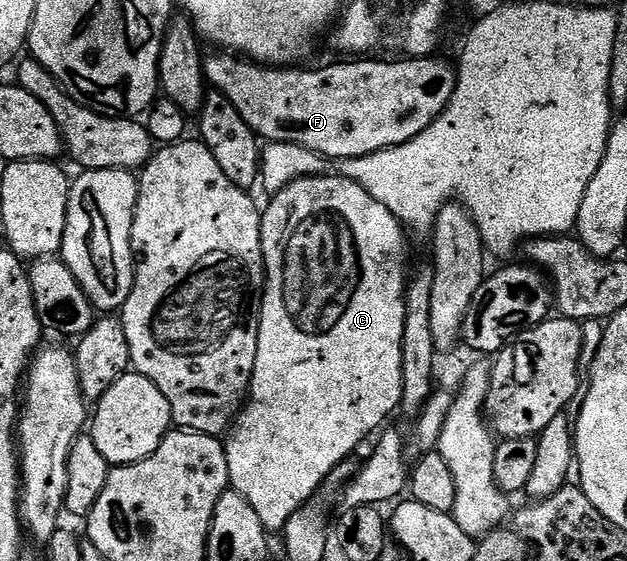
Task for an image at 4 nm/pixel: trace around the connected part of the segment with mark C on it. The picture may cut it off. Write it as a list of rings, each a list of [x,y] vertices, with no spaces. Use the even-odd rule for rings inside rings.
[[[333,174],[305,176],[284,186],[284,190],[273,193],[269,199],[270,205],[262,212],[262,257],[266,267],[266,286],[262,293],[262,313],[258,316],[256,366],[250,379],[248,399],[229,429],[230,440],[227,439],[225,445],[230,488],[248,498],[248,506],[252,506],[252,510],[262,516],[267,530],[278,534],[286,527],[288,518],[294,511],[300,510],[319,495],[328,474],[332,474],[332,470],[336,470],[340,462],[355,455],[353,452],[357,450],[358,443],[365,436],[373,437],[383,427],[381,424],[393,412],[399,411],[402,402],[402,339],[406,317],[408,267],[406,268],[407,233],[404,225],[394,217],[392,210],[388,210],[388,206],[380,206],[380,202],[376,202],[376,198],[372,198],[372,194],[364,190],[364,186],[348,178]]]

